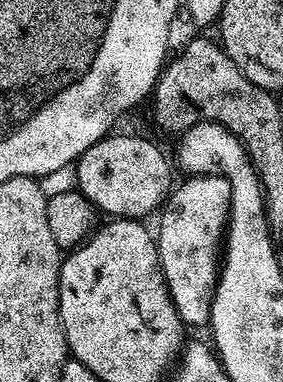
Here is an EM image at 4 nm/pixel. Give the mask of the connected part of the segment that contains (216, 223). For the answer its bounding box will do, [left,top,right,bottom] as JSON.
[157,175,230,328]

